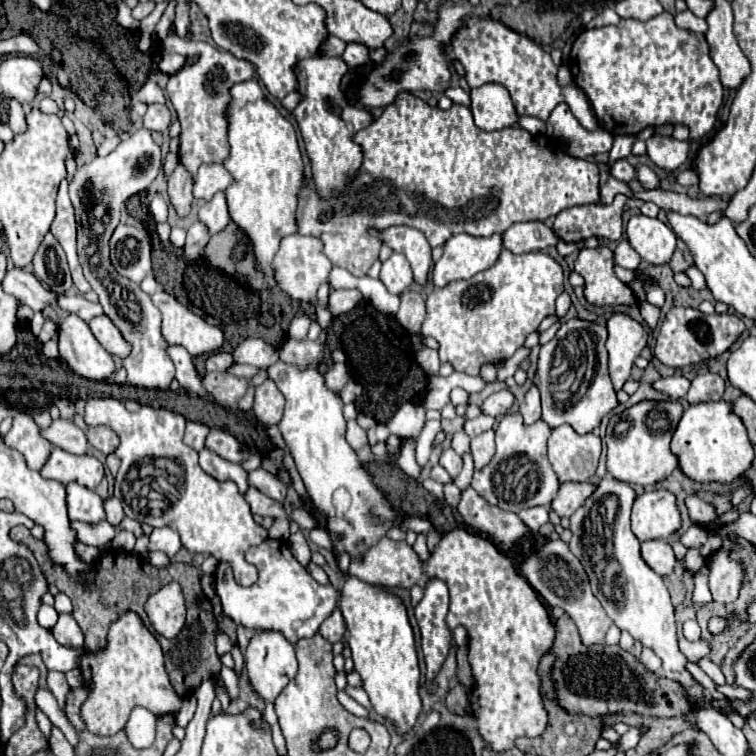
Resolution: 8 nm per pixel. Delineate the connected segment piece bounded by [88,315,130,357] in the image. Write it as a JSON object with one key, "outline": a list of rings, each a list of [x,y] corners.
{"outline":[[[98,315],[98,317],[90,319],[88,327],[108,353],[112,353],[116,357],[126,357],[130,353],[130,345],[122,339],[120,331],[114,327],[114,323],[106,315]]]}

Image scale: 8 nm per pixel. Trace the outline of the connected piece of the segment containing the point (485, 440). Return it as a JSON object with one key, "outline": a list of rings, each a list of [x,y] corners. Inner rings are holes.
{"outline":[[[488,429],[482,435],[474,437],[470,451],[474,455],[476,471],[482,471],[482,467],[486,467],[486,463],[490,463],[490,459],[494,457],[494,429]]]}

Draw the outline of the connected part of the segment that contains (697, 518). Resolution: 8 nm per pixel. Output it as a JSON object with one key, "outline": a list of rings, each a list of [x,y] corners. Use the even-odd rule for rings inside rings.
{"outline":[[[690,495],[686,499],[686,507],[688,507],[688,513],[690,513],[690,519],[696,523],[696,525],[704,525],[708,521],[712,521],[716,517],[716,511],[712,505],[704,503],[698,495]]]}

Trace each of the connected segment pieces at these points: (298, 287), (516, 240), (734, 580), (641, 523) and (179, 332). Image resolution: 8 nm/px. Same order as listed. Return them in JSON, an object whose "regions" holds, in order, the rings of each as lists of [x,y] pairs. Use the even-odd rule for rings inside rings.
{"regions":[[[[288,235],[282,239],[280,249],[274,257],[274,269],[276,269],[276,285],[288,293],[292,299],[298,301],[308,301],[312,305],[314,297],[316,297],[316,289],[328,281],[328,273],[332,269],[330,259],[326,259],[326,255],[322,255],[322,239],[314,237],[314,235]]],[[[528,221],[528,223],[514,223],[512,227],[508,227],[502,233],[502,241],[504,247],[510,249],[512,253],[524,253],[556,245],[558,237],[542,221]]],[[[724,539],[724,547],[714,553],[710,563],[710,591],[712,599],[720,603],[732,603],[738,597],[738,587],[742,581],[742,571],[736,561],[730,559],[728,541]]],[[[668,489],[638,495],[632,507],[632,531],[638,541],[668,539],[682,525],[676,497]]],[[[156,291],[150,297],[152,303],[162,311],[162,335],[170,345],[182,345],[190,355],[220,349],[224,335],[218,327],[208,325],[164,291]]]]}

